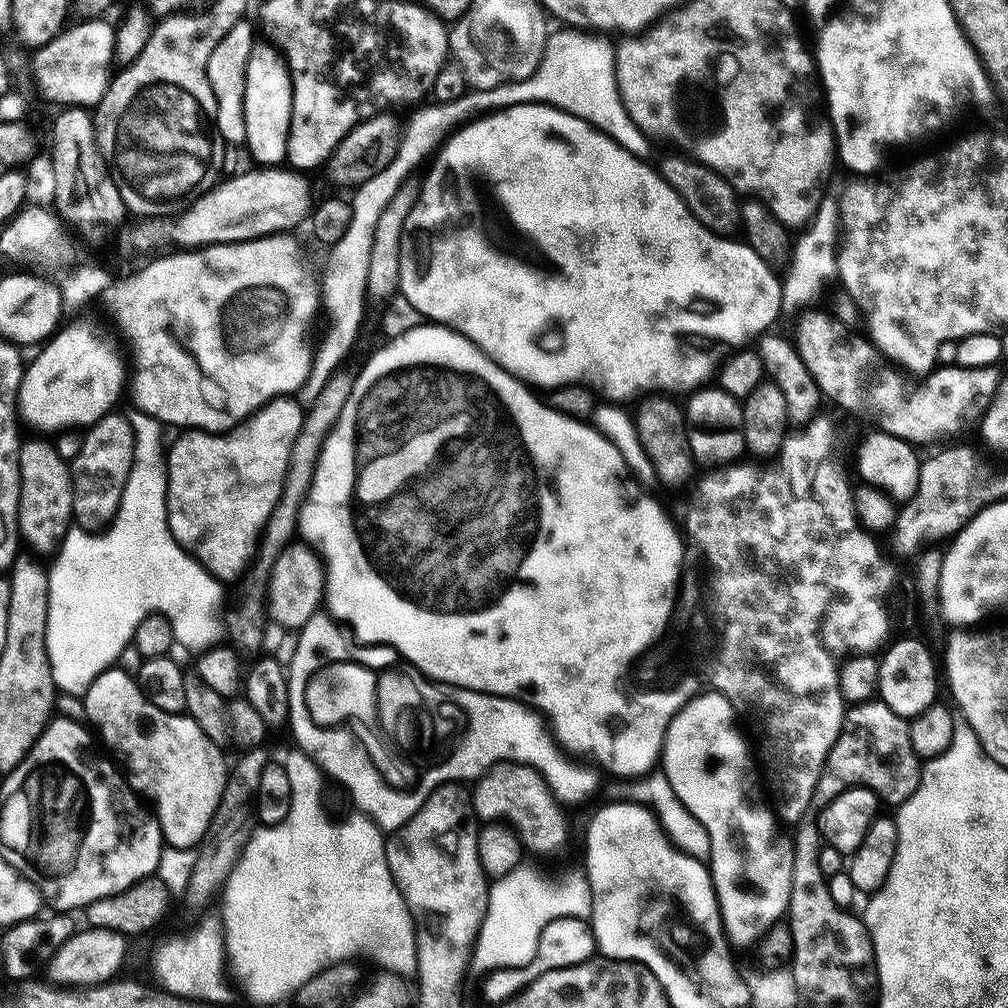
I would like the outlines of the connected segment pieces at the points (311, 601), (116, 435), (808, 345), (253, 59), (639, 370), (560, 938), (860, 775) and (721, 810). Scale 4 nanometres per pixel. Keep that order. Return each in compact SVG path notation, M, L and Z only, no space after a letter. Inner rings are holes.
M293 542L278 554L278 562L274 564L271 581L268 583L268 615L273 625L281 624L284 628L299 630L303 624L310 622L314 613L321 611L326 600L326 569L319 552L303 543Z
M113 410L107 416L103 416L98 423L91 425L83 433L83 440L76 456L70 460L72 470L72 520L81 528L100 530L111 521L118 510L122 490L126 486L128 475L132 469L134 430L132 429L131 419L127 415L119 416L118 413L119 411Z
M824 312L808 315L806 322L797 330L794 342L825 401L833 400L838 407L856 416L869 416L879 431L889 432L913 446L932 444L935 440L958 435L968 416L979 417L985 405L997 395L1002 383L995 367L937 366L921 379L924 381L917 388L909 392L896 376L886 377L884 385L868 384L864 371L878 360L876 345L871 339L851 336L840 325L832 324L831 318Z
M258 42L250 50L250 62L246 62L246 138L244 144L260 166L280 166L288 155L288 135L292 117L292 73L284 57L271 43Z
M515 104L469 120L440 144L431 161L432 169L420 184L420 196L406 218L400 239L399 295L404 296L431 323L460 332L511 376L517 376L537 389L551 390L561 388L563 384L582 384L605 401L628 402L624 400L641 395L640 388L660 394L680 394L676 392L687 393L707 385L711 376L713 379L718 364L708 360L704 352L692 352L692 336L705 336L720 344L744 346L747 340L753 341L767 333L771 329L768 327L782 313L782 280L772 273L773 265L762 259L749 244L736 238L725 238L702 226L702 222L690 214L686 202L682 202L680 195L648 162L615 144L593 124L548 104Z
M573 916L556 919L543 928L534 958L524 967L500 968L489 973L485 977L486 982L482 996L490 1004L503 1005L505 1001L519 995L542 974L554 969L564 969L568 965L580 965L582 962L591 959L595 955L596 949L596 940L593 938L591 925L587 921L575 919Z
M853 704L844 713L844 725L830 750L816 787L815 803L828 804L847 788L868 788L881 801L899 806L918 790L922 760L911 745L909 721L885 704Z
M705 690L674 714L664 735L662 753L662 775L674 786L678 802L682 802L682 806L702 822L706 834L710 834L712 885L718 898L724 935L733 945L756 944L787 913L794 870L793 841L780 833L775 811L766 803L765 793L759 792L762 776L749 741L746 736L744 741L743 734L736 729L736 720L736 709L722 693Z

